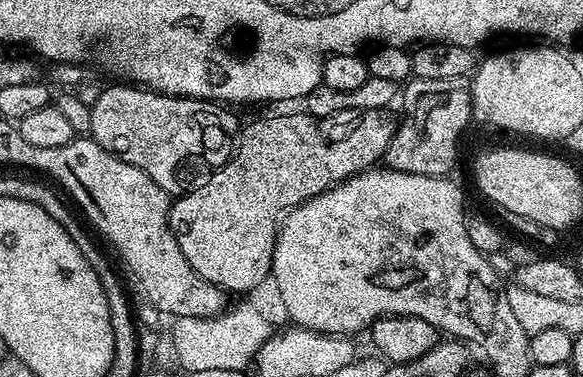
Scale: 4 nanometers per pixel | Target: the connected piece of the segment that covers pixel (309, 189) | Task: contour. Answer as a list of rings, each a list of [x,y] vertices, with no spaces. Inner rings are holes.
[[[370,109],[369,111],[343,111],[334,113],[328,119],[315,119],[313,115],[301,113],[301,115],[272,115],[269,119],[256,119],[252,124],[243,128],[239,136],[240,144],[236,147],[236,152],[232,155],[232,160],[225,167],[220,167],[201,187],[196,187],[193,191],[185,190],[168,208],[168,224],[190,265],[206,281],[218,285],[226,293],[232,291],[252,291],[255,287],[260,287],[271,276],[272,258],[274,257],[274,245],[276,244],[276,232],[282,222],[282,216],[297,207],[299,203],[305,203],[307,199],[313,199],[316,195],[321,195],[323,191],[329,191],[336,184],[354,177],[360,171],[367,171],[379,164],[384,158],[386,149],[396,132],[397,120],[388,116],[387,110],[379,111]]]

